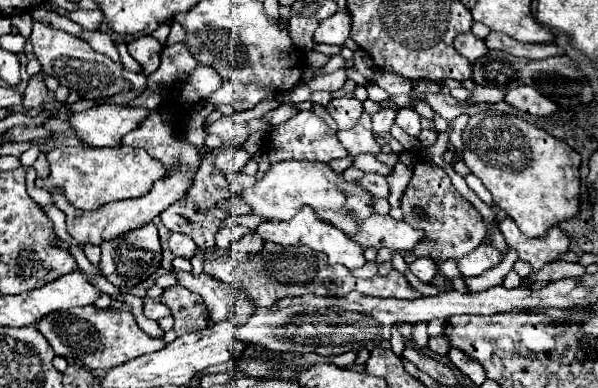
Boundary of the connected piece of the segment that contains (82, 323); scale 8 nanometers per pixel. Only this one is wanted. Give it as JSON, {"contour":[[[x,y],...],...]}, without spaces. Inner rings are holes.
{"contour":[[[82,306],[78,310],[54,312],[40,320],[36,328],[46,336],[58,356],[80,356],[80,362],[88,370],[110,370],[142,354],[158,352],[166,346],[164,338],[152,338],[136,324],[134,316],[126,310],[98,310],[96,306]]]}

